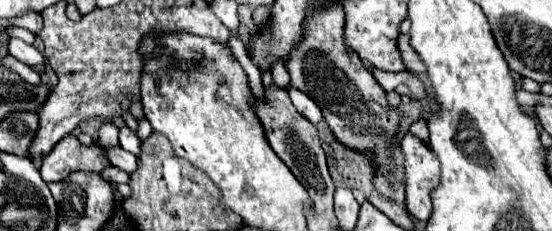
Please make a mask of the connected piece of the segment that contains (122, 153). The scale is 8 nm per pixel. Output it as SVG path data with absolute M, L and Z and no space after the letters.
M95 141L95 145L105 151L107 159L109 159L109 163L111 163L113 167L119 167L119 169L123 169L123 171L127 171L127 173L133 173L133 171L135 171L135 167L137 167L137 157L135 157L133 153L121 149L119 145L117 145L117 147L109 147L109 149L105 149L99 141Z

